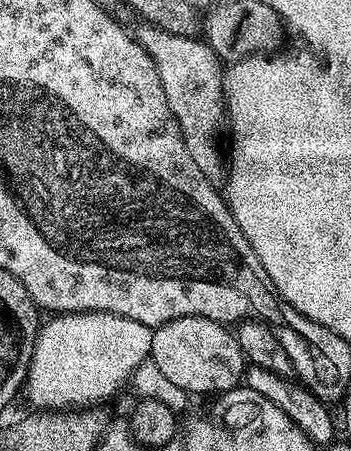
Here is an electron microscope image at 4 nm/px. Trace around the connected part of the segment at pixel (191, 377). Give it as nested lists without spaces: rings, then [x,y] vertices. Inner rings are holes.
[[[175,317],[153,329],[151,360],[177,389],[193,393],[229,392],[242,380],[247,360],[241,353],[236,336],[224,324],[206,317]]]

